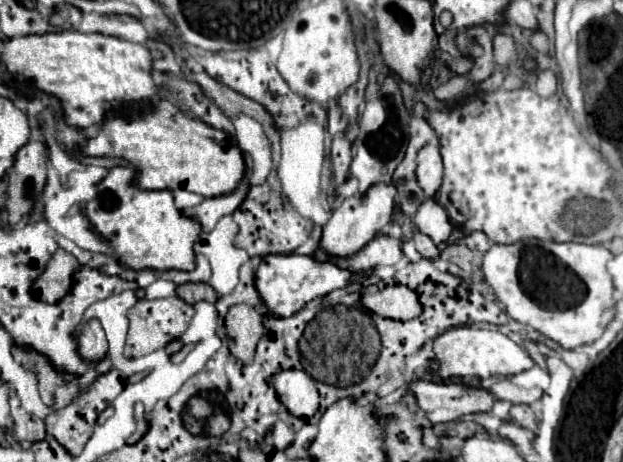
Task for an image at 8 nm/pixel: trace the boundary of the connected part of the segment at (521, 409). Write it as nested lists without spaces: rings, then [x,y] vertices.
[[[521,404],[521,406],[515,406],[515,412],[513,412],[513,416],[515,416],[515,422],[517,422],[519,426],[523,426],[523,428],[535,430],[535,428],[539,426],[537,414],[533,412],[533,408],[531,408],[531,406],[525,406],[525,404]]]

